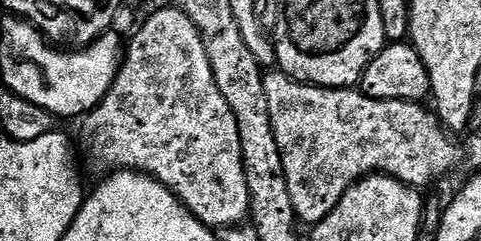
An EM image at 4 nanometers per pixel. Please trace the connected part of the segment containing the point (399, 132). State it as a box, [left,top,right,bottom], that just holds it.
[262,72,460,223]

